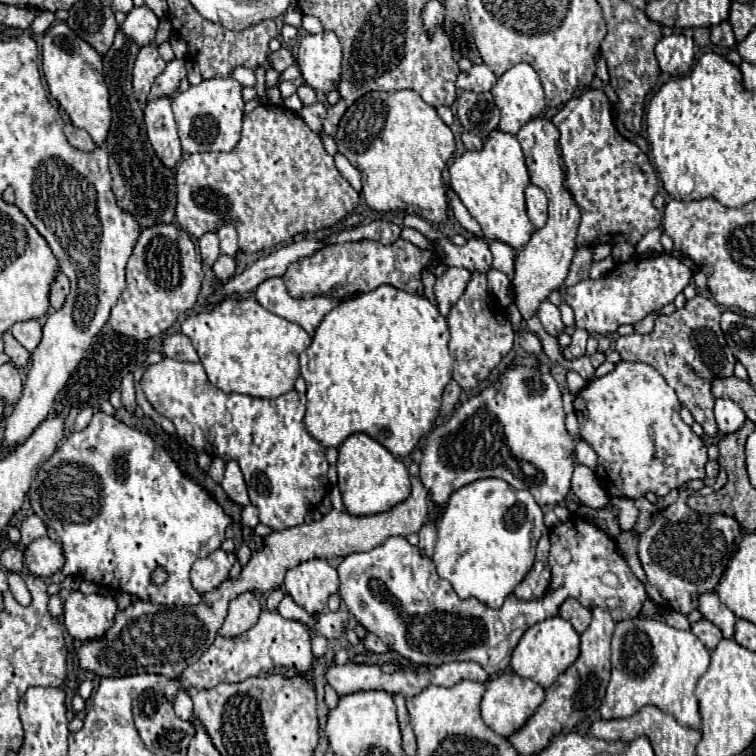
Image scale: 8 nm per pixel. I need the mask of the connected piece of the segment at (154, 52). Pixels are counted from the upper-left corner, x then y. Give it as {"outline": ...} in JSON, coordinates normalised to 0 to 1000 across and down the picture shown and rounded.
{"outline":[[[193,60],[183,67],[175,94],[175,112],[177,112],[177,126],[188,139],[193,136],[201,107],[217,94],[217,86],[220,81],[209,73],[209,65],[204,60]]]}

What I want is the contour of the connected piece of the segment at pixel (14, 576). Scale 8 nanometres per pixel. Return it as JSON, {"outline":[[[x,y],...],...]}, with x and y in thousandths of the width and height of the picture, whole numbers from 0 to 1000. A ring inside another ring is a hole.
{"outline":[[[11,755],[11,771],[13,771],[13,782],[16,782],[16,787],[21,790],[21,795],[24,795],[26,800],[37,800],[37,798],[40,798],[40,784],[37,784],[37,779],[34,779],[34,774],[32,774],[29,761]]]}

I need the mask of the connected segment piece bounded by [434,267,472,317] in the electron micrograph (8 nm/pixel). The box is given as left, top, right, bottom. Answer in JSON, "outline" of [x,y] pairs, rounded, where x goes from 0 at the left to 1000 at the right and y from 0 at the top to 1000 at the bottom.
{"outline":[[[593,353],[579,369],[577,369],[577,396],[579,396],[579,409],[590,419],[614,388],[614,377],[619,377],[619,366],[624,366],[624,358],[619,356],[606,356],[606,353]]]}

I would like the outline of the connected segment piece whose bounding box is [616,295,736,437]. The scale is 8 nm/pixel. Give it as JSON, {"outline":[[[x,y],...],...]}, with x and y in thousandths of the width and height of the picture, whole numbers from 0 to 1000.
{"outline":[[[921,390],[907,398],[907,403],[889,417],[873,417],[865,425],[865,438],[857,443],[828,443],[817,446],[815,464],[825,478],[849,478],[860,480],[878,496],[886,512],[894,517],[902,536],[907,536],[915,552],[929,562],[931,573],[944,578],[950,575],[950,565],[944,557],[944,522],[942,522],[942,501],[947,499],[968,499],[971,496],[971,470],[958,451],[958,440],[952,435],[952,409],[944,398],[931,390]]]}

